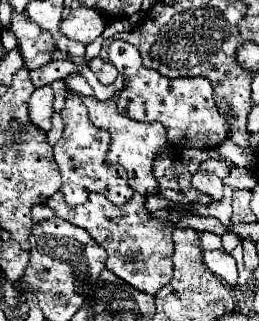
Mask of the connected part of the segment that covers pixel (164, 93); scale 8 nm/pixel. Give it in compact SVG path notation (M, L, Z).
M115 40L109 45L109 61L123 75L127 89L119 93L117 111L135 121L159 121L167 127L169 141L179 149L213 149L229 135L229 123L217 113L213 101L213 89L209 79L203 77L179 77L169 79L153 69L143 67L141 53L123 40Z

